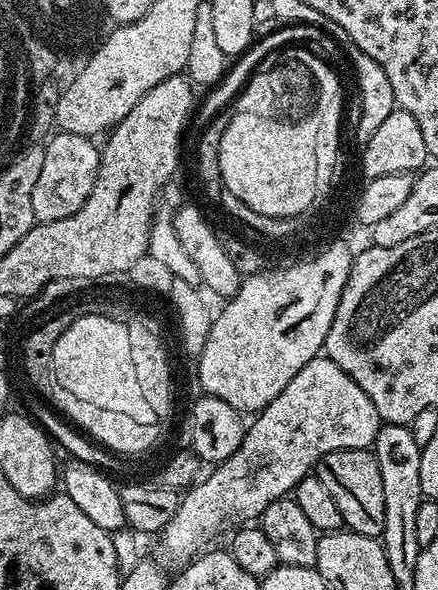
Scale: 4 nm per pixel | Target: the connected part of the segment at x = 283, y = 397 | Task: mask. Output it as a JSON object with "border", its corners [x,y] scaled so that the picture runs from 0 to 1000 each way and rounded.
{"border":[[[737,600],[699,614],[662,641],[653,661],[578,712],[564,720],[553,756],[413,839],[406,871],[363,903],[368,932],[402,959],[463,937],[509,895],[582,883],[616,851],[651,846],[744,769],[792,759],[847,761],[872,724],[863,695],[826,654]]]}

